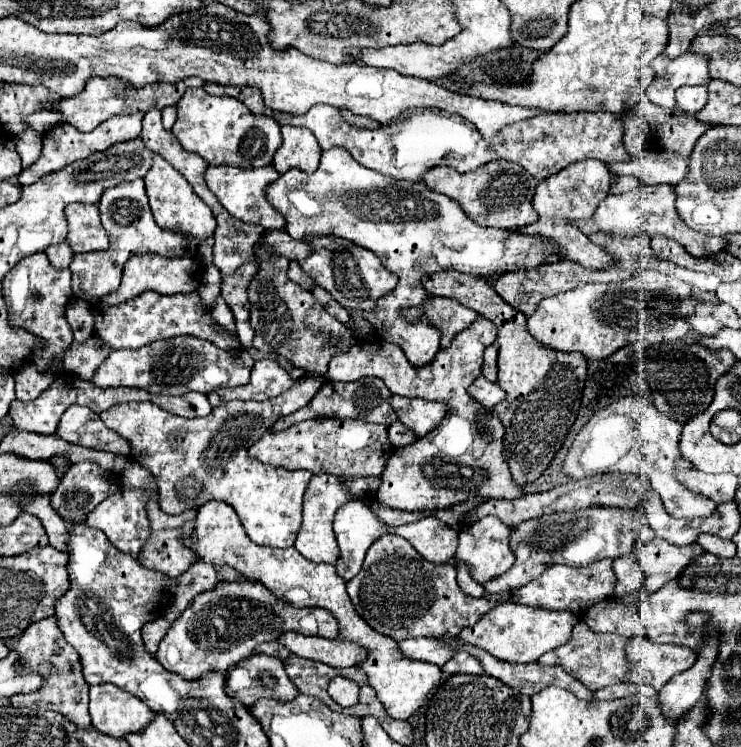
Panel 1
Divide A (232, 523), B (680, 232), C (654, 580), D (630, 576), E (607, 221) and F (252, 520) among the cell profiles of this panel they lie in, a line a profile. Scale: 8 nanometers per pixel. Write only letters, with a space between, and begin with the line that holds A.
A
B E
C
D
F

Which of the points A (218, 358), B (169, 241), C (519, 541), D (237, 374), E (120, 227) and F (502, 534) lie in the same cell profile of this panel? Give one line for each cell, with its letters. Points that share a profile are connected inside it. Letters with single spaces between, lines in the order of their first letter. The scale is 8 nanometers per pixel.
A D
B E
C
F

